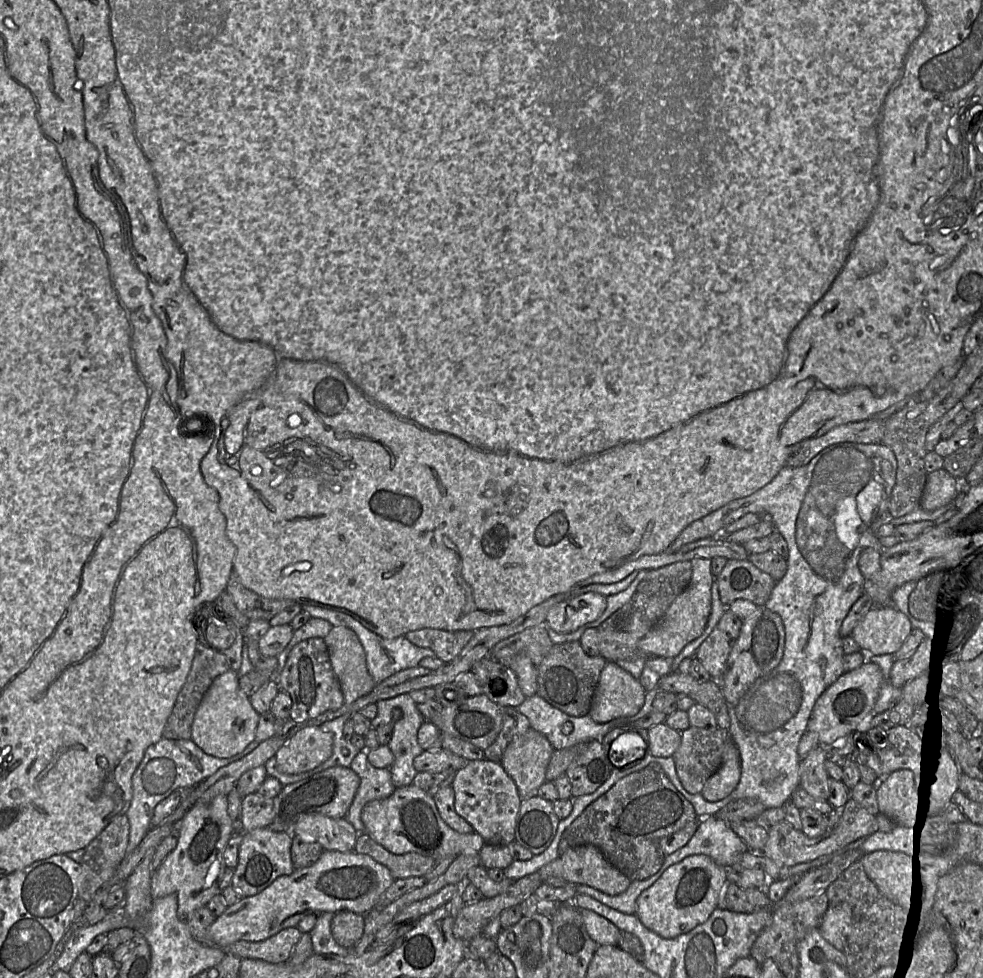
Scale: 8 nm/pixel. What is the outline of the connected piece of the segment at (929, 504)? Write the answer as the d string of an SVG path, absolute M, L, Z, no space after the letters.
M943 468L928 473L919 507L925 511L933 511L950 505L960 490L961 482Z

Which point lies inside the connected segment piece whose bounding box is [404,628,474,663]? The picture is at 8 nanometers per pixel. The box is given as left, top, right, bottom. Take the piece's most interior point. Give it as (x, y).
(446, 645)

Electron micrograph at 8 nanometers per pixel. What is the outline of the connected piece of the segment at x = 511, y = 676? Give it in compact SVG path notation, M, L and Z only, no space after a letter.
M491 657L476 661L470 669L482 694L503 707L517 707L526 698L522 693L515 673Z

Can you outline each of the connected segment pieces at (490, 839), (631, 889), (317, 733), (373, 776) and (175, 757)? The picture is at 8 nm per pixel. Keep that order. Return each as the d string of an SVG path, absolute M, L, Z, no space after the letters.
M486 759L468 761L453 782L455 812L484 839L485 844L508 846L514 841L521 798L514 781L500 763Z
M660 871L645 880L631 881L629 887L618 895L608 895L586 885L576 885L576 890L578 894L588 895L610 908L632 915L636 914L636 900L639 895L653 884L661 873L663 872Z
M307 726L295 733L275 754L277 768L285 774L314 769L330 758L333 736L320 726Z
M361 750L355 756L350 768L359 776L360 785L345 818L358 833L365 833L361 819L363 807L370 801L389 797L396 788L392 783L390 770L373 767L367 760L366 750Z
M160 739L150 745L132 776L133 796L125 815L130 825L127 853L132 852L151 829L151 818L156 805L177 789L193 788L221 767L237 761L260 743L253 740L240 753L229 758L217 758L204 753L191 739Z

